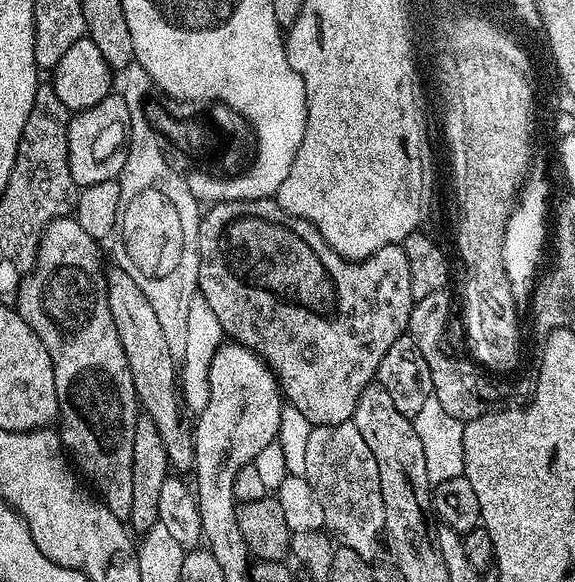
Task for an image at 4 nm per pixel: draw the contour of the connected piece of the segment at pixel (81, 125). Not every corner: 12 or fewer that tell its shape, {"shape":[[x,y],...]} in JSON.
{"shape":[[121,94],[71,114],[68,165],[79,188],[112,181],[126,160]]}

